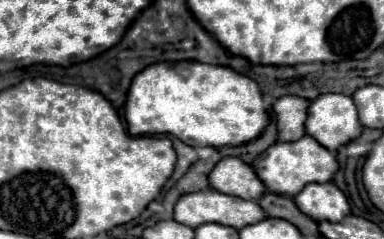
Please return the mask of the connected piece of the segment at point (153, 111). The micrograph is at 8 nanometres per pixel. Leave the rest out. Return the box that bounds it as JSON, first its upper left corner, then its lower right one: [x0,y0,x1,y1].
[125,60,269,146]

